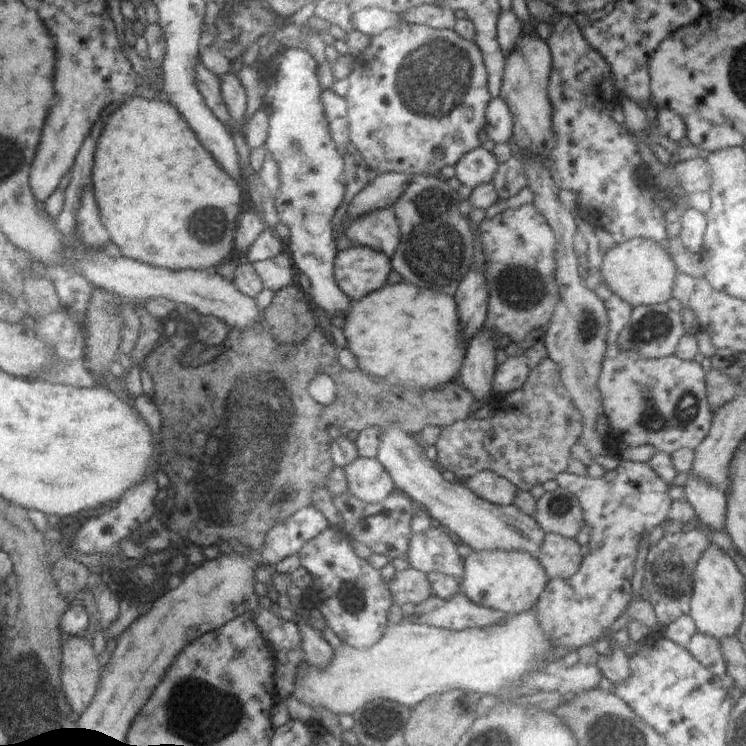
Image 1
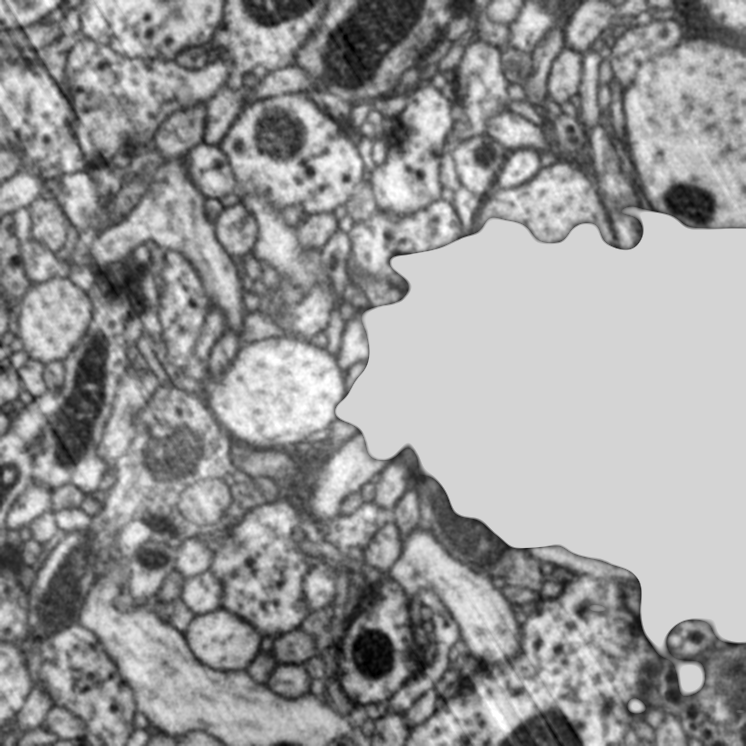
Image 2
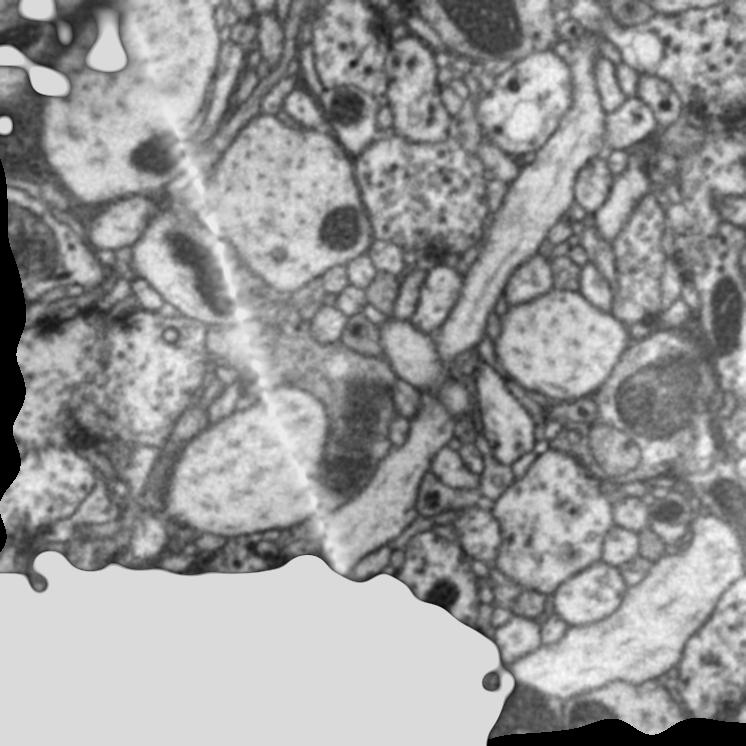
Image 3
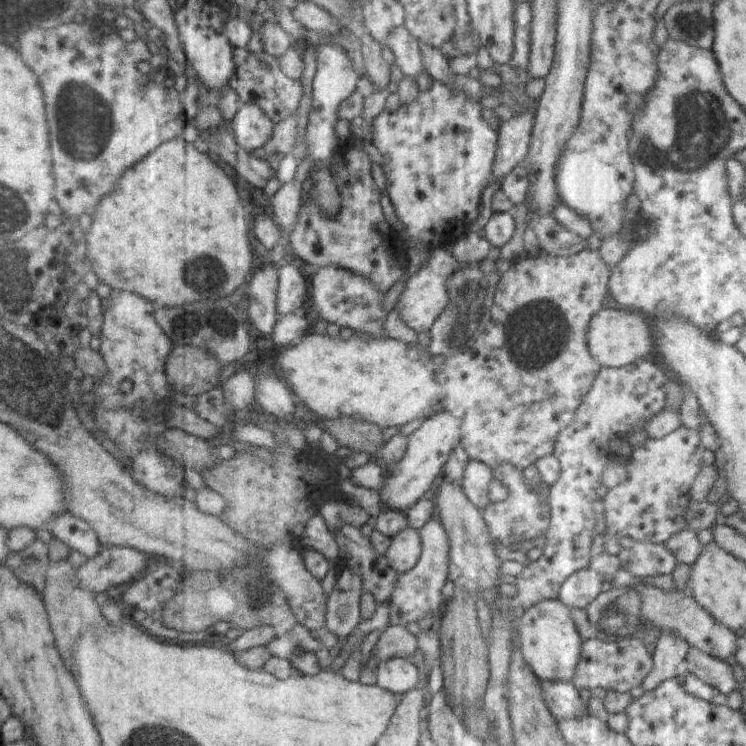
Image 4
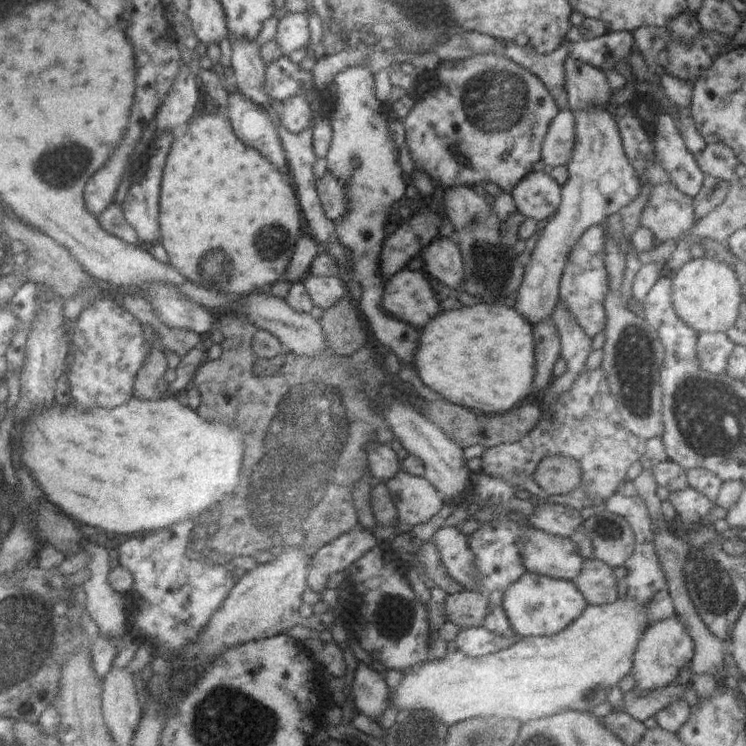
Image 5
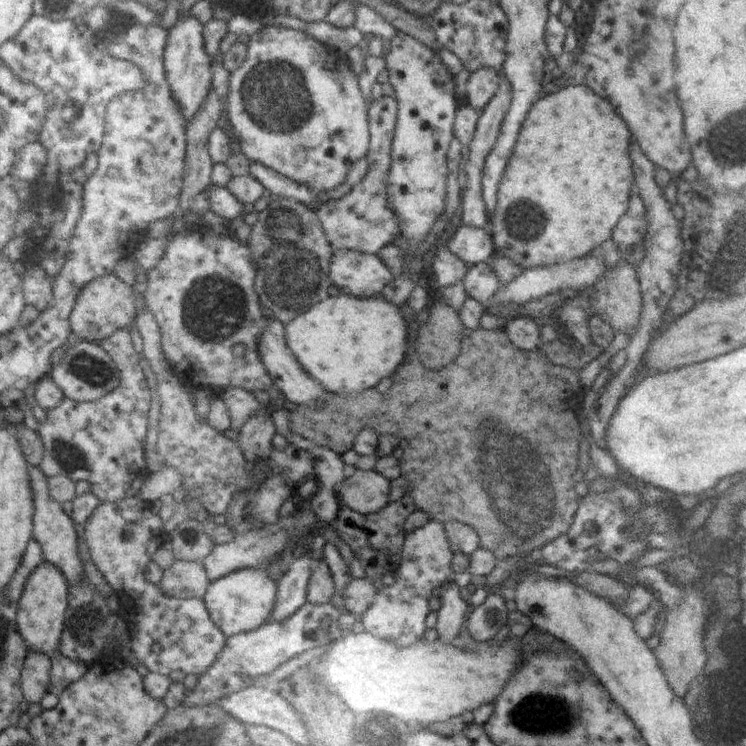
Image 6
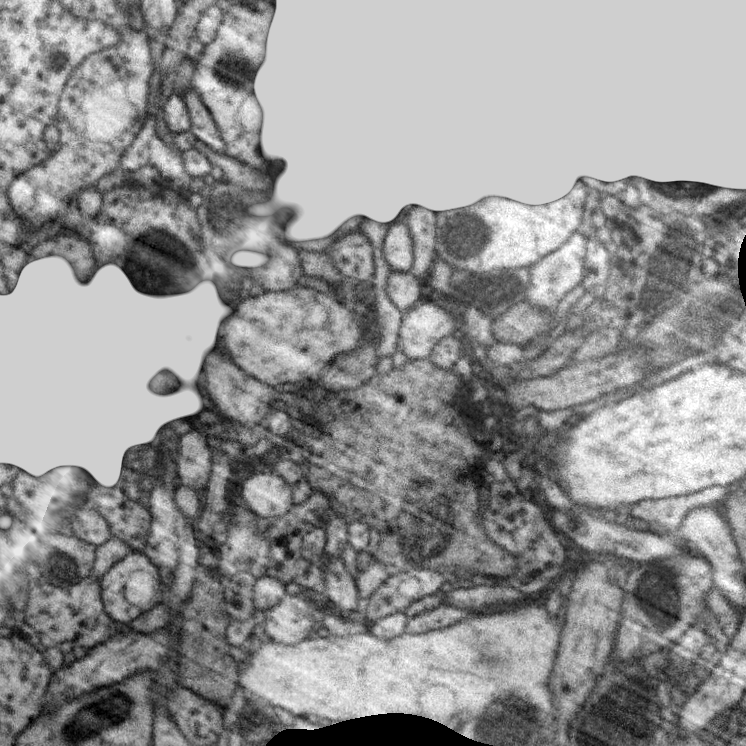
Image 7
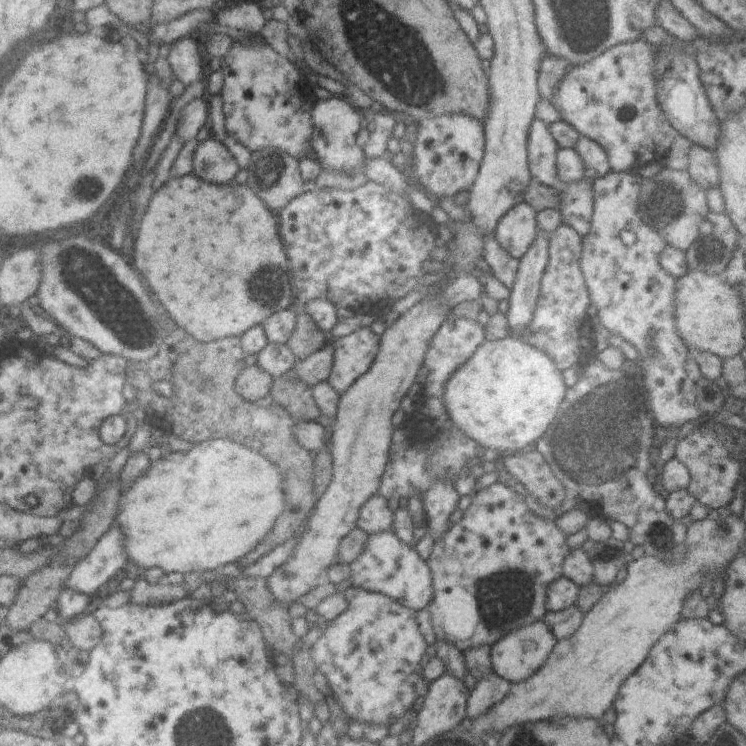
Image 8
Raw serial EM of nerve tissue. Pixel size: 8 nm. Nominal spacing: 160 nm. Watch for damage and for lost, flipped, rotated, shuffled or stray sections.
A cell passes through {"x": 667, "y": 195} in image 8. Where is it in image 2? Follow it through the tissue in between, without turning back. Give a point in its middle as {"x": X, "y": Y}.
{"x": 49, "y": 226}

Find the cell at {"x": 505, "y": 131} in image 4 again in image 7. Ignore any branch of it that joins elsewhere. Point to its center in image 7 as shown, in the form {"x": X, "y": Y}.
{"x": 203, "y": 130}

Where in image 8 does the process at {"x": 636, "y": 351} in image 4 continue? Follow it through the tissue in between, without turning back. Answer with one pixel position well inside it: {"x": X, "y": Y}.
{"x": 710, "y": 317}

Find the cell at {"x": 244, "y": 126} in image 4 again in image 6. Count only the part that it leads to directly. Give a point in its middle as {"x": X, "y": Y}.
{"x": 481, "y": 85}

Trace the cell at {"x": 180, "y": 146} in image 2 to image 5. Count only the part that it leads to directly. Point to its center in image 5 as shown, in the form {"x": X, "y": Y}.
{"x": 586, "y": 87}

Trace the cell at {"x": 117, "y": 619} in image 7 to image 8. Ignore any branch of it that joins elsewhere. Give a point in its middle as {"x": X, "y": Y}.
{"x": 521, "y": 654}

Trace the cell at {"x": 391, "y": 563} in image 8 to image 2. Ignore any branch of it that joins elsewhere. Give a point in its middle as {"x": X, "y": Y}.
{"x": 319, "y": 586}

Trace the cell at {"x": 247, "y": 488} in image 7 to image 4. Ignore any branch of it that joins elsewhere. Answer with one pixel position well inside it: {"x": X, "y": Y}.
{"x": 404, "y": 552}

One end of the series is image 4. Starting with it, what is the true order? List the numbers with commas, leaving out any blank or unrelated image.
4, 7, 6, 1, 5, 2, 3, 8

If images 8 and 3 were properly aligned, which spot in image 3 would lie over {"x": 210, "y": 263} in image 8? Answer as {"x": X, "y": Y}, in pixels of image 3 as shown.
{"x": 288, "y": 207}

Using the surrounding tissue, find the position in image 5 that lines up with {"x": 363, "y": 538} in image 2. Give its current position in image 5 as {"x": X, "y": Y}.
{"x": 404, "y": 502}

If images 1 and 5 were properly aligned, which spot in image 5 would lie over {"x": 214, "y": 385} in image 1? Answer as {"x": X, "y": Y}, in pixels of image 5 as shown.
{"x": 264, "y": 401}

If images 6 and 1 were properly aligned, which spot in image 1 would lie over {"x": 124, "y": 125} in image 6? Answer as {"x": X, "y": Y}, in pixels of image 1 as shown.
{"x": 589, "y": 96}

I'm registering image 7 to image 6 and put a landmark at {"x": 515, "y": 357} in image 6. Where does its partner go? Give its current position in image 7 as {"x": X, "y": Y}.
{"x": 434, "y": 370}

